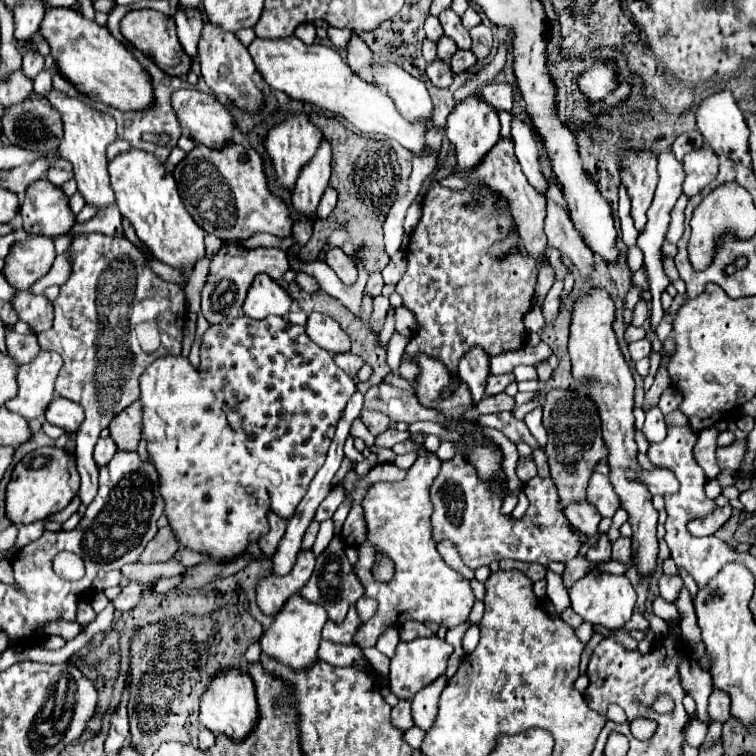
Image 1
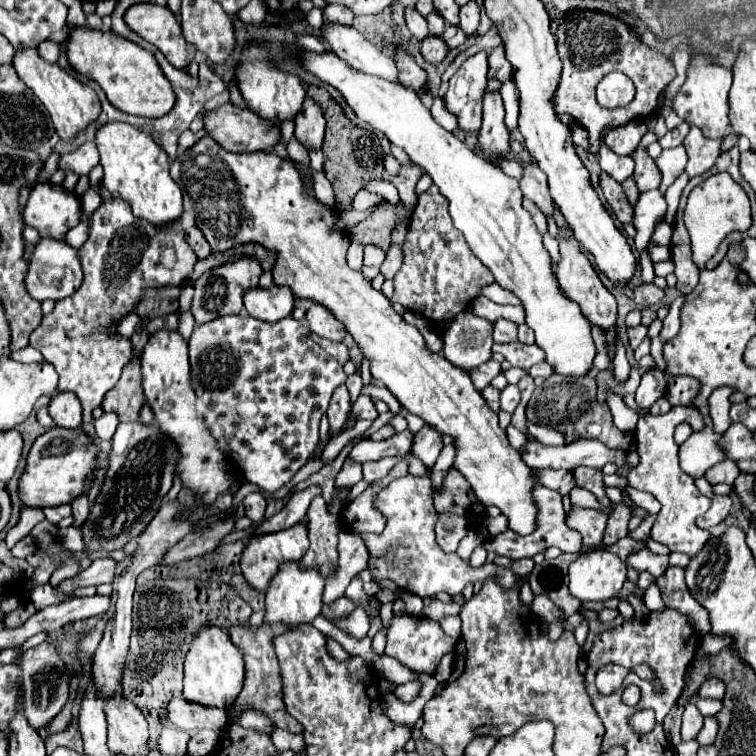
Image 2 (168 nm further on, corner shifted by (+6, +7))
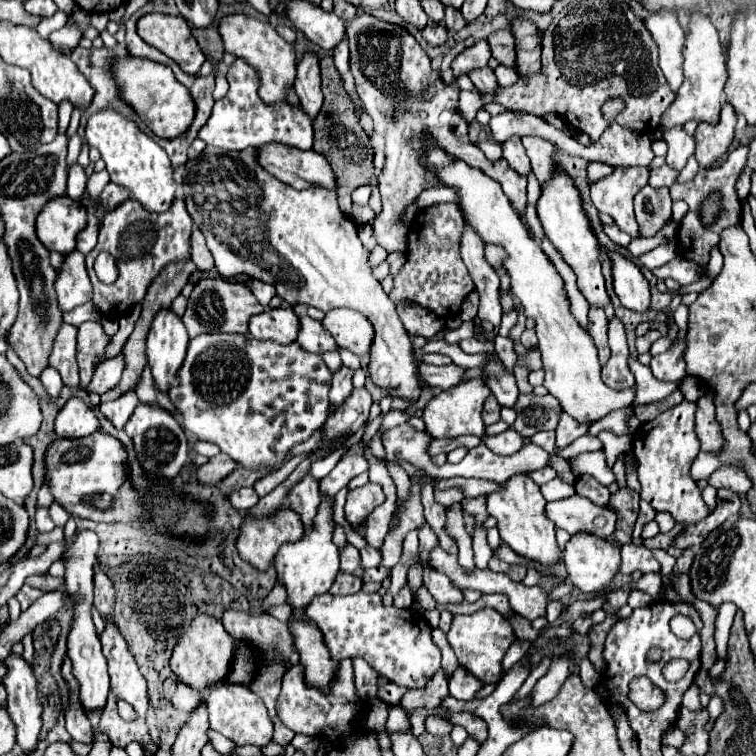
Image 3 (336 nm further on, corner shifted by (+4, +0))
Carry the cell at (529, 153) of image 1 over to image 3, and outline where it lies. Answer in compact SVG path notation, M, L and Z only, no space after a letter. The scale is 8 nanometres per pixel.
M499 65L499 67L495 69L495 75L497 75L497 81L499 81L501 87L509 87L509 85L515 83L515 79L519 79L517 71L511 69L511 67L505 67L505 65Z

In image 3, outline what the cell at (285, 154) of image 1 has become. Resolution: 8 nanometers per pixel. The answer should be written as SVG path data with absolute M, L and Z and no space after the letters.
M231 15L225 17L219 25L219 33L225 43L225 51L235 55L237 59L243 59L247 65L251 65L259 75L259 99L267 105L271 103L287 103L287 93L295 87L295 67L297 57L291 43L287 43L273 25L263 23L259 19L247 17L247 15Z

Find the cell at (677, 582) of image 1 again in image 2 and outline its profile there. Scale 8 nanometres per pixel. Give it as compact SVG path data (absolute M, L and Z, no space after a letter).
M641 548L639 552L627 556L627 566L635 570L647 570L653 578L659 578L669 566L669 556L657 556L649 548Z

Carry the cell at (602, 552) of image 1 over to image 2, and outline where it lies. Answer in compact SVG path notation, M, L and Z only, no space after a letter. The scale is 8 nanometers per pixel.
M571 506L569 512L571 514L567 516L567 524L569 528L577 530L583 536L583 546L599 548L603 542L603 532L605 532L605 522L607 522L605 510Z

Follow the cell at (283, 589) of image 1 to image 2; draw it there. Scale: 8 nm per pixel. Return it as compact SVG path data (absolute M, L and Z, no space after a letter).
M295 524L291 528L279 530L279 532L271 532L271 534L259 534L247 540L245 550L241 554L241 570L243 576L247 578L247 582L257 588L257 590L265 590L273 578L273 574L277 572L281 562L287 560L301 560L303 554L309 548L309 540L307 540L307 526L305 524Z

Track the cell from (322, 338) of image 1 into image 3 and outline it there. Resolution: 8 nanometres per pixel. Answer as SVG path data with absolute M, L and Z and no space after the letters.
M331 309L325 313L321 321L323 329L333 335L339 347L363 355L369 351L371 345L371 325L363 315L351 309Z

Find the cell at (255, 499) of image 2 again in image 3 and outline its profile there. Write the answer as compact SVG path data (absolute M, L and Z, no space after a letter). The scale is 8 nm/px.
M243 487L243 489L235 491L235 493L231 493L229 501L231 501L233 509L245 511L245 509L251 509L259 501L259 497L257 497L257 493L255 493L253 487Z

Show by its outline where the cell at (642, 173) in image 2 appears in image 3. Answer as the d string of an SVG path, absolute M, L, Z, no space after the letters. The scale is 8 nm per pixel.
M663 165L663 167L655 167L655 169L651 169L649 185L651 185L651 187L655 187L655 189L661 189L661 187L671 187L671 185L675 183L677 175L679 175L679 173L677 173L675 169L667 167L667 165Z

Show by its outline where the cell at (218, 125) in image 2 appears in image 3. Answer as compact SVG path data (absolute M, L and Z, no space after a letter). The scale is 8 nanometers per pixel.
M265 143L257 147L257 163L295 189L307 189L313 183L335 189L335 177L329 163L313 149L303 151L285 143Z

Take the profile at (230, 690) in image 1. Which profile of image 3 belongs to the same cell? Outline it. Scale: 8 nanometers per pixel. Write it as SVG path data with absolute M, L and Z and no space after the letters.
M199 615L191 621L189 629L177 641L177 647L173 649L171 657L171 669L181 683L201 693L207 693L213 685L223 683L229 677L235 657L235 647L237 647L235 641L231 639L231 635L227 635L219 619L215 621L215 617Z

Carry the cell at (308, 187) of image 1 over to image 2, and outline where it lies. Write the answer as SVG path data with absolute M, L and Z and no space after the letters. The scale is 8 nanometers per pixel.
M305 96L305 104L295 118L295 136L301 144L309 148L321 148L323 132L325 132L325 116L319 104L313 98Z

